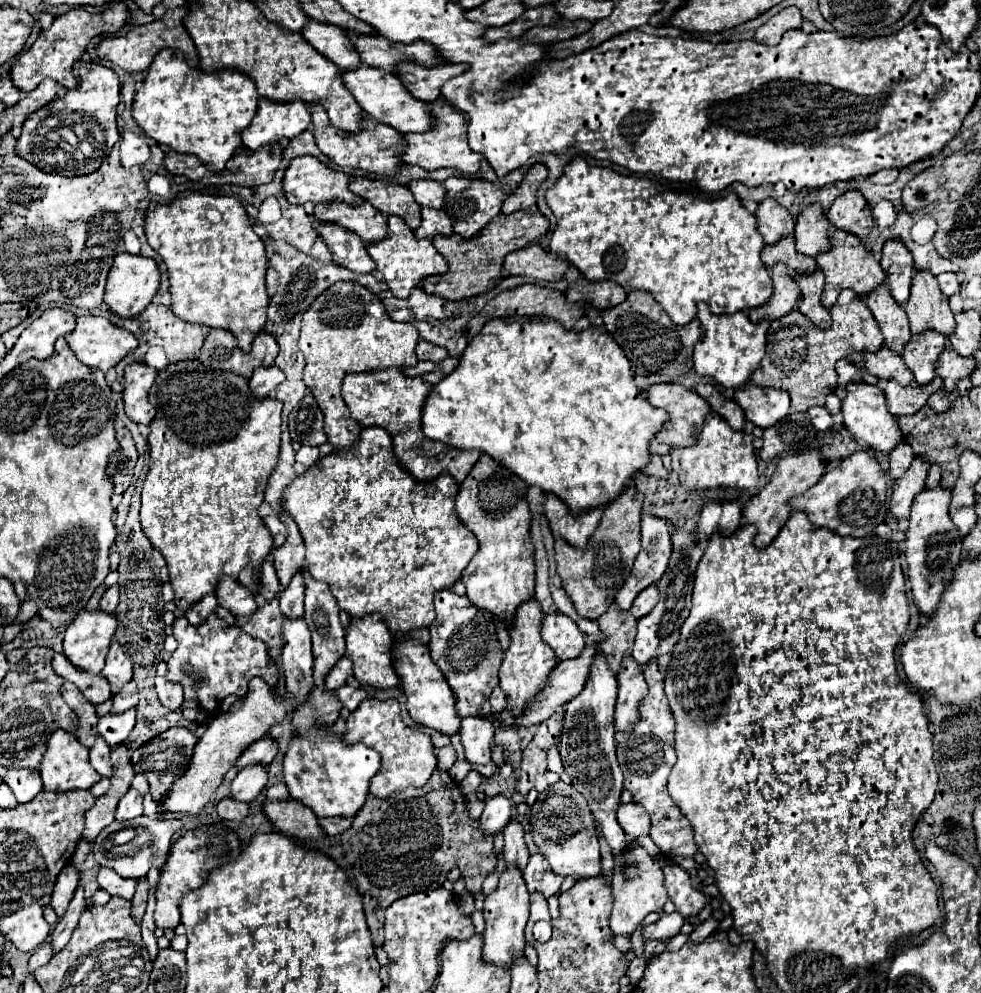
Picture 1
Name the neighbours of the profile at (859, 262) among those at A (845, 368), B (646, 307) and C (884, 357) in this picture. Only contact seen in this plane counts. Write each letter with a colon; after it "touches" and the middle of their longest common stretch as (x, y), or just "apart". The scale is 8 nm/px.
A: apart
B: apart
C: apart

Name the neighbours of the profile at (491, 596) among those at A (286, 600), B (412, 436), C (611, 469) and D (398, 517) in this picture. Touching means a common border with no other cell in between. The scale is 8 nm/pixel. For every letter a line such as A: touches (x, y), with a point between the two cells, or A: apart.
A: apart
B: touches (471, 469)
C: touches (506, 468)
D: touches (467, 528)

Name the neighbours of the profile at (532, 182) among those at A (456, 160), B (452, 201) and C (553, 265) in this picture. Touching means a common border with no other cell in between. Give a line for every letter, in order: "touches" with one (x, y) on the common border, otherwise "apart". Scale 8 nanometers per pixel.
A: apart
B: touches (505, 199)
C: apart

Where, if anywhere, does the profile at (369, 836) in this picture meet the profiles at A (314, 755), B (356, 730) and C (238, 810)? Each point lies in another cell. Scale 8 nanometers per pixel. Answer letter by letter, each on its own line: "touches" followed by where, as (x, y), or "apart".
A: touches (362, 806)
B: touches (387, 797)
C: apart

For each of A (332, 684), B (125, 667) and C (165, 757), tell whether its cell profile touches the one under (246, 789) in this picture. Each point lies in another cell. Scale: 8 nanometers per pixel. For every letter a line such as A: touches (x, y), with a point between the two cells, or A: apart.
A: apart
B: apart
C: apart

